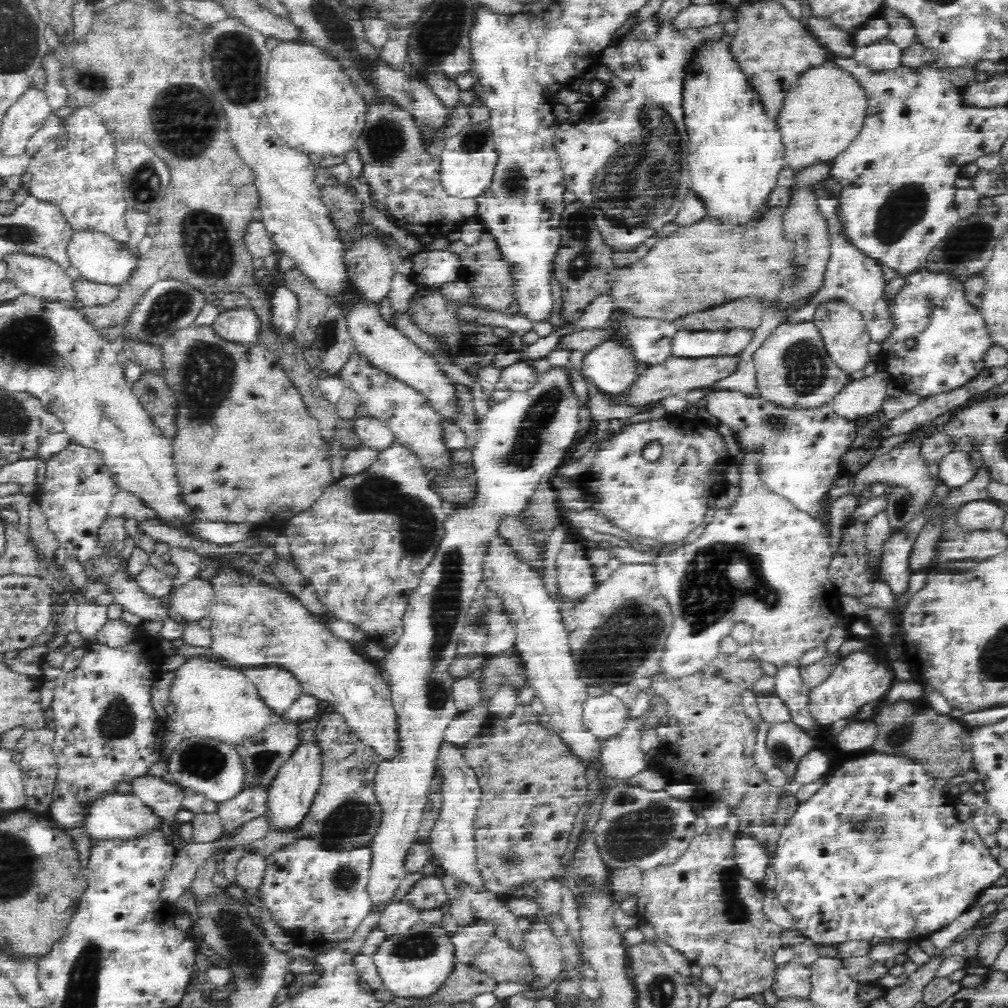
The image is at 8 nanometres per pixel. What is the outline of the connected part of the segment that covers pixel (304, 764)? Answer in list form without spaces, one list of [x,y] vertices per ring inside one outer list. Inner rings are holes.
[[[298,721],[301,726],[302,743],[294,750],[290,760],[280,768],[274,781],[270,784],[267,796],[267,826],[269,831],[285,831],[302,826],[312,808],[314,795],[321,784],[322,760],[318,746],[315,746],[314,721]]]

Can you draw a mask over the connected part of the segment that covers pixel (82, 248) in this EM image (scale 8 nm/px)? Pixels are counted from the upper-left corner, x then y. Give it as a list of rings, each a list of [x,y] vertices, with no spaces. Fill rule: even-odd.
[[[95,230],[73,231],[70,240],[66,242],[66,256],[70,260],[70,266],[80,272],[82,279],[109,286],[118,286],[128,281],[134,273],[138,255],[122,243],[112,240],[107,234]]]

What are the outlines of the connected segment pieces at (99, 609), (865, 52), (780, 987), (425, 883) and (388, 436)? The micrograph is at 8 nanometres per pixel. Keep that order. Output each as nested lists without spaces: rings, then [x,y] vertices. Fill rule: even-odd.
[[[82,598],[77,600],[75,624],[80,634],[85,636],[86,644],[96,642],[96,632],[108,621],[108,607],[95,602],[86,602]]]
[[[888,38],[868,46],[855,47],[853,57],[860,66],[874,72],[895,70],[901,66],[903,52]]]
[[[792,960],[775,970],[771,990],[779,998],[808,999],[811,990],[811,970]]]
[[[434,874],[423,877],[422,881],[407,893],[404,901],[420,910],[439,909],[448,902],[442,882]]]
[[[362,417],[352,420],[353,432],[357,434],[362,446],[377,450],[381,453],[386,450],[395,436],[390,430],[390,424],[374,417]]]

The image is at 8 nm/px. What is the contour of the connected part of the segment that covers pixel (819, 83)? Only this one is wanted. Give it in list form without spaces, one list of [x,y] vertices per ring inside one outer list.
[[[832,60],[826,62],[824,66],[818,66],[812,70],[807,70],[794,85],[789,93],[785,96],[785,105],[782,106],[780,116],[777,118],[777,127],[781,134],[781,141],[785,146],[785,162],[794,172],[803,169],[804,167],[812,164],[818,164],[818,162],[831,162],[833,158],[836,158],[843,150],[846,150],[850,146],[850,143],[858,136],[858,133],[863,127],[863,122],[867,111],[867,98],[865,90],[860,86],[860,83],[855,79],[848,71],[842,69],[836,65]]]

